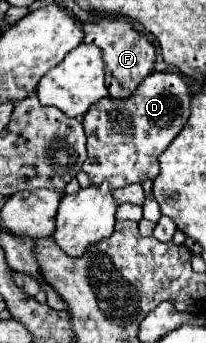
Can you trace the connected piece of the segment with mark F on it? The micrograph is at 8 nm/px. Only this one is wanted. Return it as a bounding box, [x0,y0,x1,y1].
[82,18,156,100]

